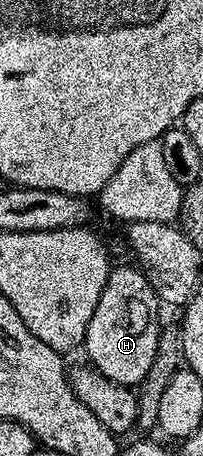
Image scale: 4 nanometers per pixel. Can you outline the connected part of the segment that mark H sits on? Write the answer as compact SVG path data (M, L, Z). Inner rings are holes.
M130 265L111 268L96 311L92 311L92 319L86 324L84 350L90 356L89 364L109 380L137 387L156 359L164 325L158 322L158 296L152 291L142 270Z

